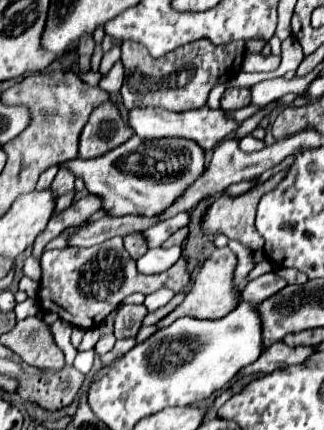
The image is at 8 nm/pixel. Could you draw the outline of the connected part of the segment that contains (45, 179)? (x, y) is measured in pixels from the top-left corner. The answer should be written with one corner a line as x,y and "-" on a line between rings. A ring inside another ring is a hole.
53,166
53,168
47,168
41,176
39,176
39,182
37,182
37,190
41,192
41,190
47,190
49,186
51,186
51,180
55,178
55,174
57,174
57,166

